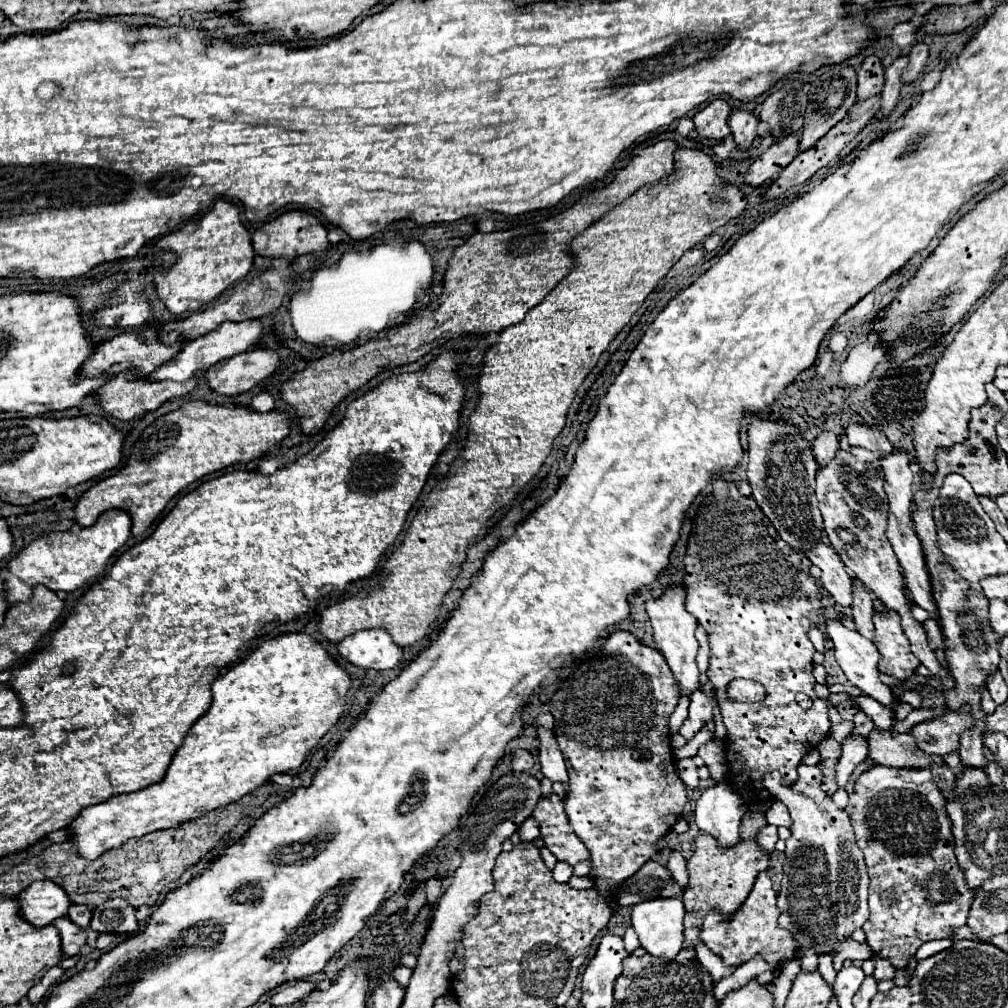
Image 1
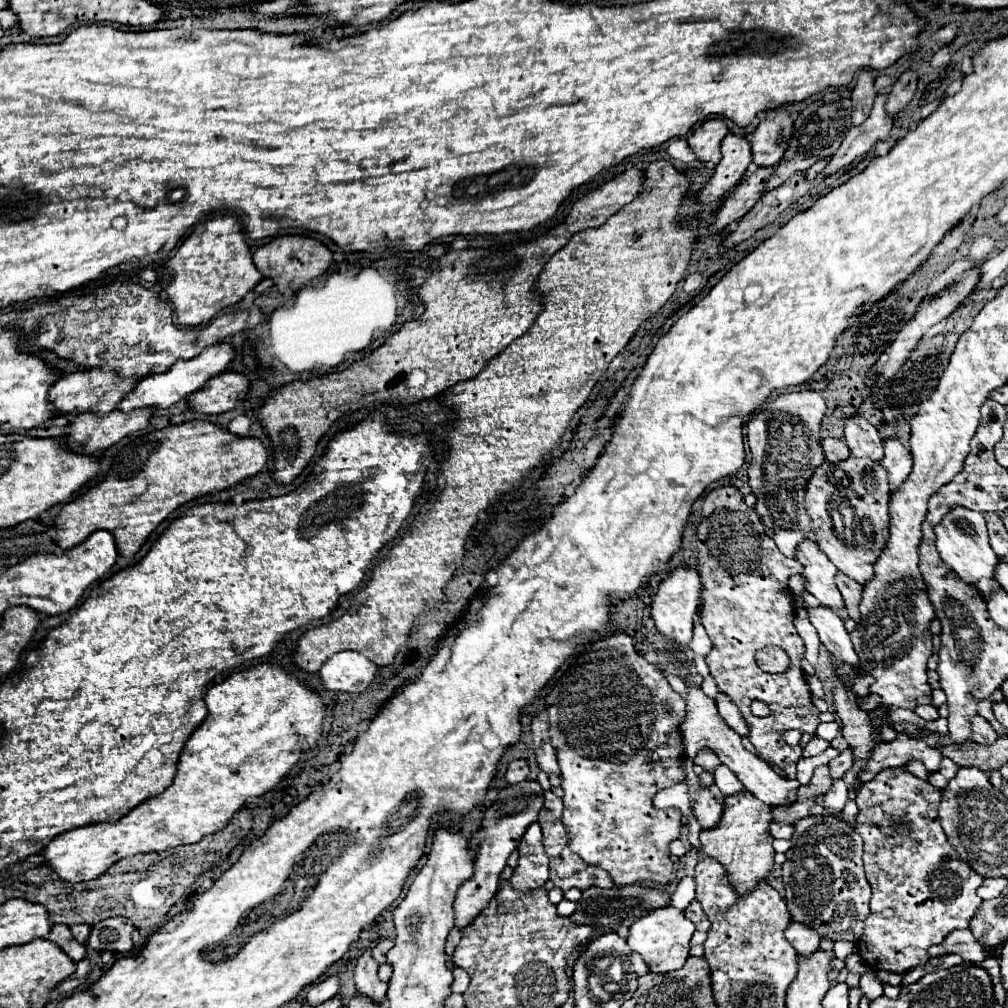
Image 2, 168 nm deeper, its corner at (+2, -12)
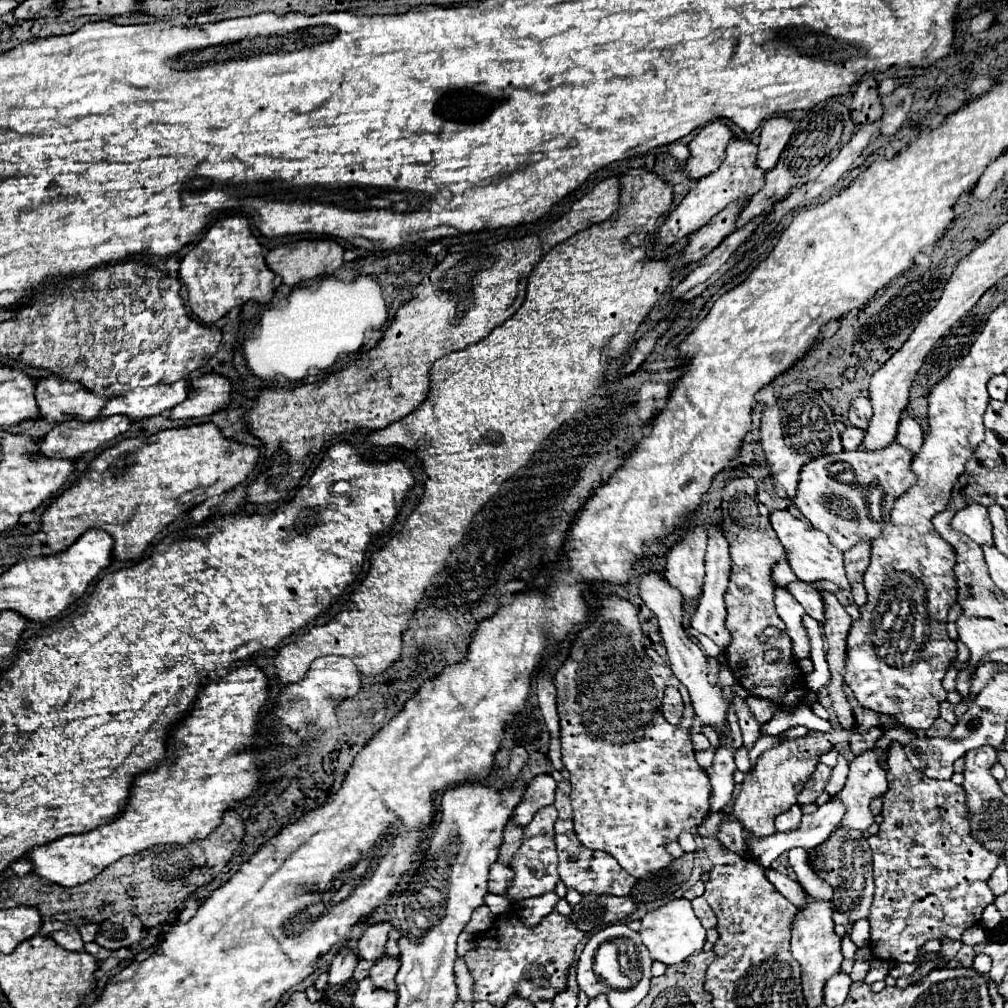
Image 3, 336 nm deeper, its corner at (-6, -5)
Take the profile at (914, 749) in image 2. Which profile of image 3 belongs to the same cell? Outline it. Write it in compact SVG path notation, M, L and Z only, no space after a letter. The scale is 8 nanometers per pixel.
M874 747L874 749L868 749L864 753L856 755L850 761L846 785L838 793L838 799L842 799L846 805L846 815L840 825L866 831L870 827L870 823L874 821L868 805L874 797L884 795L888 789L886 771L880 763L884 753L886 753L886 749L878 751Z

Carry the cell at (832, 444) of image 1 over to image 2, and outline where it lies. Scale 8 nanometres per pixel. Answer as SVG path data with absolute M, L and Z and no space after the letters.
M840 438L822 440L822 448L824 448L824 454L826 454L826 460L830 460L830 462L840 462L840 460L846 460L850 456L848 446Z

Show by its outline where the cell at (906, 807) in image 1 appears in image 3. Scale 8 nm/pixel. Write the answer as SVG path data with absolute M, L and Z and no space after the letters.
M892 743L888 751L888 791L882 795L882 823L876 835L868 837L874 863L874 903L870 907L870 949L872 955L890 965L908 961L914 963L922 945L928 939L960 939L964 929L982 921L982 911L994 901L988 887L988 877L996 869L1000 857L986 851L970 837L966 819L966 793L952 781L938 781L922 775L906 759L902 745Z

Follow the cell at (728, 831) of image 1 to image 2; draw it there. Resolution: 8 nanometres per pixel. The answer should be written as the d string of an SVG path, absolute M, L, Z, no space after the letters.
M700 782L698 794L692 802L692 808L694 808L694 814L696 814L698 822L702 824L702 828L714 828L722 818L722 804L702 782Z

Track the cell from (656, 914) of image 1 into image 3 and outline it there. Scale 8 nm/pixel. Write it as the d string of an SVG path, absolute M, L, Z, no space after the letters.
M682 897L682 899L672 899L666 905L646 913L642 917L640 937L654 961L662 961L664 965L676 965L676 963L682 963L686 957L690 957L694 951L702 949L706 941L706 929L696 919L690 901Z

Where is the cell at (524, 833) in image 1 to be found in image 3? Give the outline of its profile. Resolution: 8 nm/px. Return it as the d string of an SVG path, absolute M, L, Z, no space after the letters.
M550 805L550 807L540 809L534 815L532 823L524 827L524 843L516 851L514 859L510 861L510 867L514 871L514 881L512 881L512 887L508 889L508 899L512 903L528 899L528 897L538 897L538 895L544 895L548 891L554 891L554 887L560 879L558 871L556 871L558 855L556 855L556 847L554 847L554 821L556 821L556 817L558 817L558 813Z

